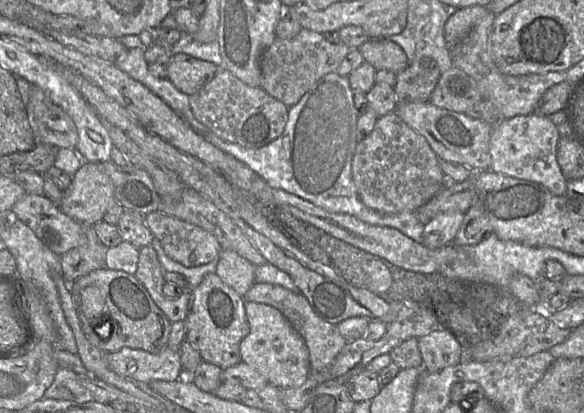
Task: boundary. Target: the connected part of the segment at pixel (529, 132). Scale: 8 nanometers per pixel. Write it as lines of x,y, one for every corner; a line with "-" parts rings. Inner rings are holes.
533,112
501,119
492,125
489,140
491,165
489,170
514,178
532,181
545,186
556,196
566,195
567,180
563,176
556,159
557,145
561,129
546,115

